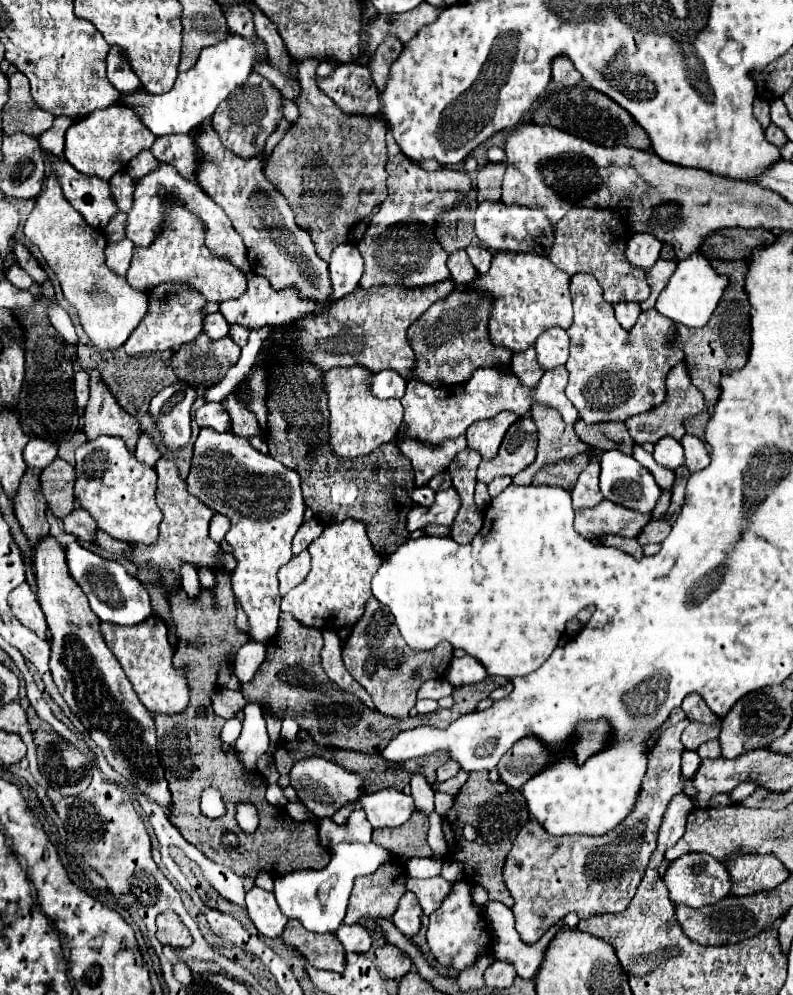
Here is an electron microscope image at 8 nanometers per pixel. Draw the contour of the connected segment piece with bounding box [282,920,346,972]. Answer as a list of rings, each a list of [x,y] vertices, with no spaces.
[[[288,920],[282,940],[296,948],[314,968],[342,972],[344,970],[344,948],[334,934],[308,932],[298,920]]]

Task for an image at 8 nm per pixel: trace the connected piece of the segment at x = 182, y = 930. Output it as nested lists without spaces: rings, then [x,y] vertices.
[[[162,912],[156,918],[156,926],[158,926],[156,938],[162,944],[170,944],[174,948],[184,948],[192,944],[192,936],[188,928],[182,924],[182,920],[174,912]]]

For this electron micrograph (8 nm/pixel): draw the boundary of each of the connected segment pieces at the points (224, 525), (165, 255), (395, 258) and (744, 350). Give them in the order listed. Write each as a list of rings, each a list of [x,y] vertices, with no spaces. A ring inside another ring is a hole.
[[[216,514],[212,518],[212,522],[210,522],[210,538],[220,544],[224,540],[228,528],[230,528],[230,520],[226,516],[222,516],[222,514]]]
[[[170,206],[166,216],[168,224],[164,232],[154,240],[154,244],[150,248],[134,250],[132,266],[126,274],[128,284],[136,290],[150,290],[162,282],[188,282],[208,302],[224,302],[240,298],[246,292],[246,276],[230,262],[210,254],[210,250],[204,244],[202,222],[184,206]]]
[[[386,136],[388,144],[388,198],[378,206],[378,212],[372,216],[372,224],[368,226],[364,238],[358,242],[358,250],[364,258],[364,274],[360,280],[362,288],[372,288],[376,284],[396,284],[396,286],[406,286],[406,288],[416,288],[416,286],[426,286],[426,284],[436,284],[442,280],[450,278],[446,260],[448,254],[442,250],[442,246],[434,238],[434,216],[442,214],[446,210],[452,210],[454,206],[462,204],[470,190],[470,178],[462,170],[436,170],[436,172],[426,172],[420,166],[412,164],[396,146],[392,136]]]
[[[710,260],[710,264],[718,274],[726,274],[730,278],[726,294],[722,296],[718,308],[714,310],[710,322],[704,328],[678,326],[678,336],[674,340],[674,346],[684,352],[684,362],[688,366],[692,384],[704,394],[708,408],[712,408],[718,400],[720,380],[726,374],[742,368],[748,358],[748,352],[750,352],[750,314],[748,314],[750,304],[746,300],[746,294],[742,294],[746,264],[744,264],[744,260],[736,260],[736,262]]]

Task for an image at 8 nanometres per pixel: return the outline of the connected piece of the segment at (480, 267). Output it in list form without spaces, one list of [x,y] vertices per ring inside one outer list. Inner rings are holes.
[[[468,246],[466,252],[468,252],[468,256],[470,256],[470,262],[476,266],[476,270],[478,270],[480,274],[486,274],[488,268],[490,268],[490,260],[492,260],[490,250],[484,248],[484,246]]]

